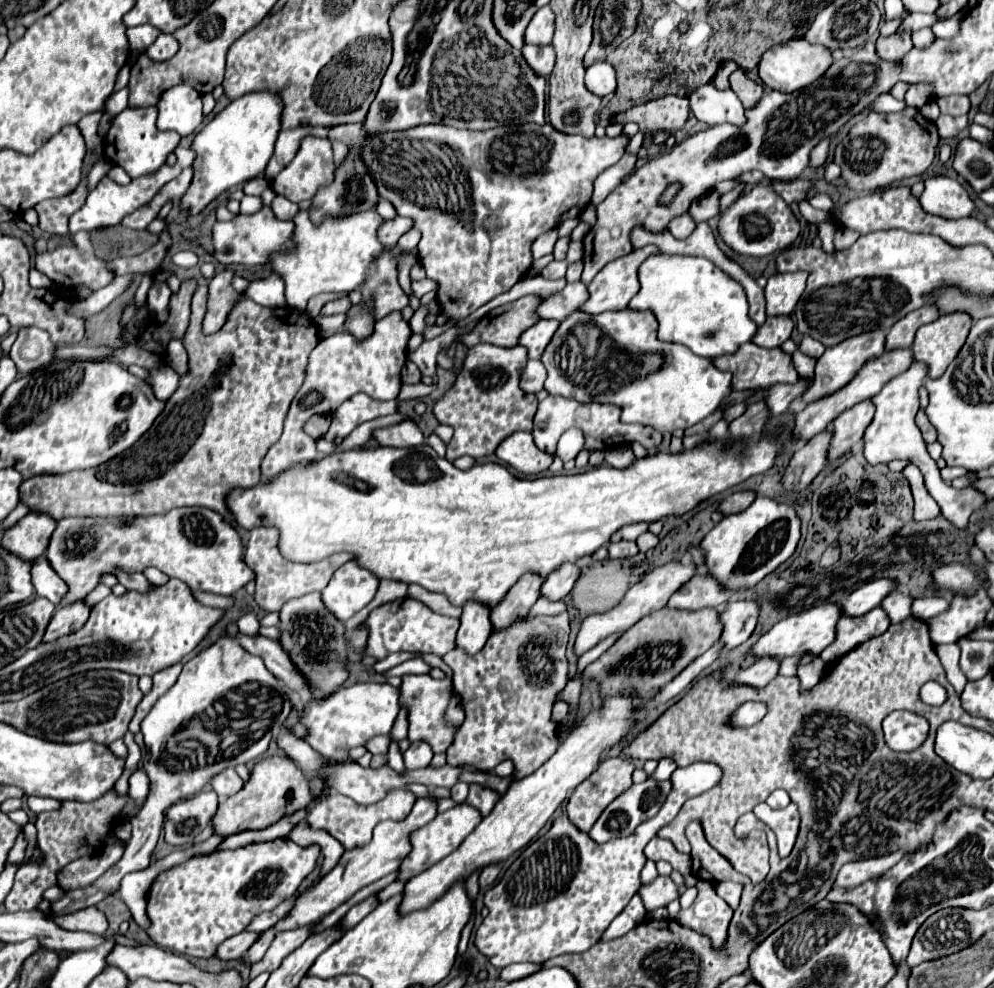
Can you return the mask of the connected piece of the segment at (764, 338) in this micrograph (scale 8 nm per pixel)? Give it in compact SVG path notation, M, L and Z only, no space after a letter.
M767 317L767 321L759 327L757 335L753 337L753 343L773 349L785 343L791 337L791 331L793 331L791 317Z

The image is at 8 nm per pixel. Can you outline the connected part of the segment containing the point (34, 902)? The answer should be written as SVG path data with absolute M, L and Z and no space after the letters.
M109 789L103 797L89 803L77 803L77 801L61 801L61 807L55 811L45 811L37 815L35 827L39 831L37 845L43 853L41 861L37 863L25 863L15 873L15 885L11 893L5 899L5 909L9 913L15 911L31 911L37 909L43 901L43 893L47 887L57 885L57 873L71 861L77 859L77 849L89 845L89 835L109 835L113 833L117 821L123 815L125 801L129 801L129 795L119 795L115 789Z

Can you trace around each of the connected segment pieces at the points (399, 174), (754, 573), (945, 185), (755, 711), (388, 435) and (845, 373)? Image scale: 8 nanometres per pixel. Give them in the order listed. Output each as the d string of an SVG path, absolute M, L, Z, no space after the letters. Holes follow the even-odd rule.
M351 123L331 127L329 139L343 141L349 149L359 149L359 159L375 181L379 197L391 201L397 215L413 219L413 227L421 231L421 241L417 245L419 259L427 277L437 281L437 301L447 321L469 317L475 309L509 291L519 279L523 279L533 263L533 241L541 233L559 227L569 219L569 215L579 217L579 213L591 203L593 181L623 157L627 145L625 135L619 135L617 139L585 139L581 135L561 133L553 129L551 123L505 125L489 131L461 131L449 125L419 125L381 135L367 135L363 133L361 123ZM523 157L529 159L527 165L517 161Z
M757 497L745 511L723 517L701 541L707 573L713 573L725 589L733 589L735 593L751 589L793 555L799 541L799 527L801 521L791 507Z
M943 175L929 177L925 181L921 207L927 213L933 213L945 219L969 217L977 209L971 197L967 195L967 189L957 179L949 179Z
M747 701L741 703L733 715L729 717L729 725L731 727L751 727L755 723L759 723L767 713L767 705L759 703L759 701Z
M403 421L393 427L377 429L373 437L379 441L379 445L387 445L387 447L415 447L425 443L425 435L413 421Z
M877 329L877 331L871 331L871 333L861 333L857 337L849 337L849 339L841 341L839 345L829 347L817 359L817 365L815 365L815 381L813 381L811 389L803 395L803 403L807 405L807 403L813 403L813 401L819 401L821 397L829 397L829 393L835 393L837 389L843 389L869 359L879 357L885 351L885 335L887 335L885 331Z

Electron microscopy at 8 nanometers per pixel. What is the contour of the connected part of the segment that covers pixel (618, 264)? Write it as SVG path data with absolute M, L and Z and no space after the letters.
M645 245L643 249L635 249L629 255L605 265L591 281L591 297L581 307L581 311L597 315L603 311L627 309L629 301L640 289L638 269L651 253L659 253L659 247Z

